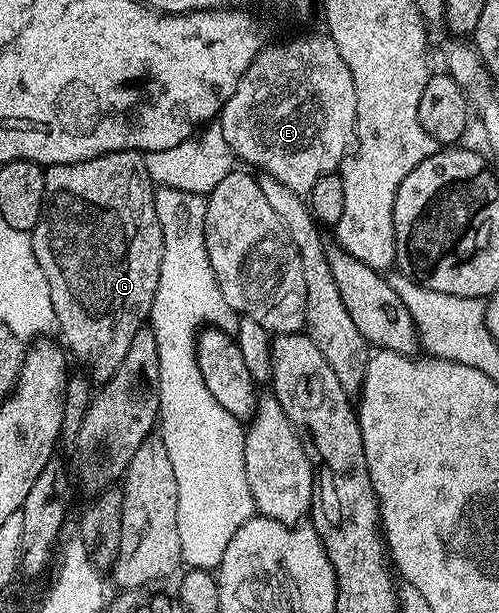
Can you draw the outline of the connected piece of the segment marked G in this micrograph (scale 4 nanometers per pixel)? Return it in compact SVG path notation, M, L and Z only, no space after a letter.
M113 151L107 155L98 155L95 159L80 161L79 163L51 163L45 168L46 173L46 200L42 202L42 216L35 225L32 238L34 241L34 256L44 269L44 277L48 281L48 289L52 297L54 310L54 323L62 334L61 342L68 348L69 354L74 355L87 367L87 372L94 371L93 378L105 381L114 376L120 361L124 361L124 353L128 353L128 345L132 337L147 322L152 301L156 297L156 285L160 281L160 261L164 257L164 241L160 233L160 221L156 217L154 208L155 184L150 182L148 169L142 160L143 152L140 151Z

